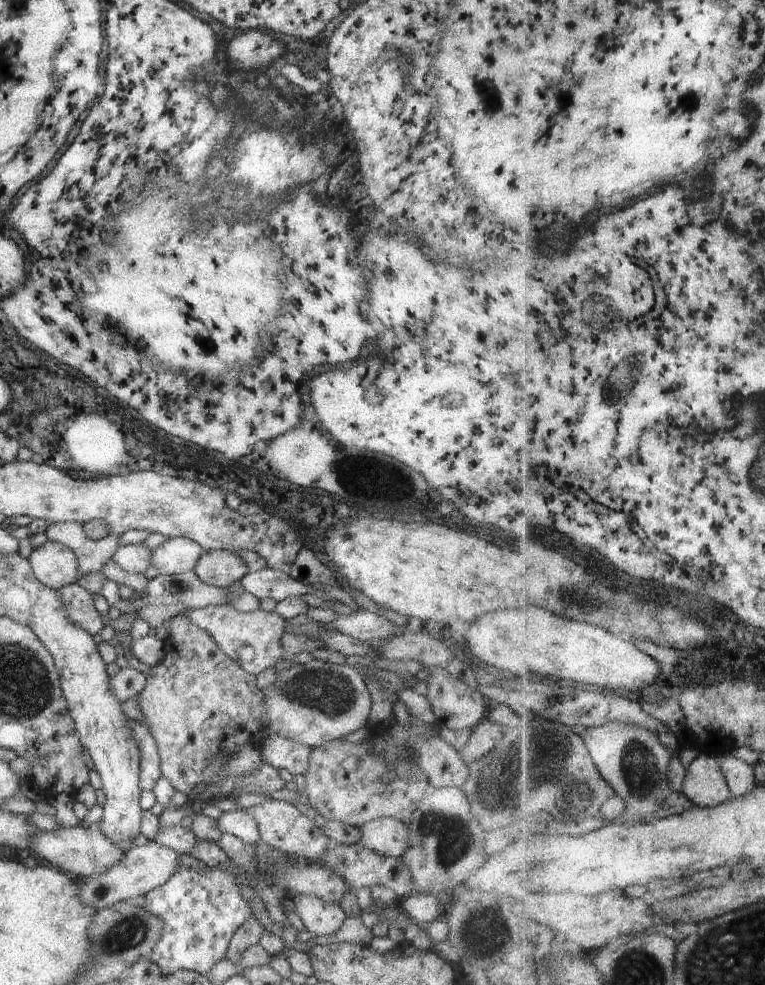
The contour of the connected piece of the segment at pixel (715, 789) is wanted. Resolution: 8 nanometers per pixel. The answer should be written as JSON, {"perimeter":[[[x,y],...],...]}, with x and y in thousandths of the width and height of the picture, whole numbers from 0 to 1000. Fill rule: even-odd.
{"perimeter":[[[922,762],[901,778],[893,804],[915,819],[928,820],[941,818],[959,809],[944,784],[941,772]]]}

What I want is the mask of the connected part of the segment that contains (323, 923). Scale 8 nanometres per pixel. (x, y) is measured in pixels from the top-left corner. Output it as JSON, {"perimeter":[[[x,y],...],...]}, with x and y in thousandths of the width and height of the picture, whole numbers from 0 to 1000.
{"perimeter":[[[392,908],[386,915],[386,922],[399,944],[416,950],[442,946],[451,933],[443,918],[424,916],[408,908]]]}

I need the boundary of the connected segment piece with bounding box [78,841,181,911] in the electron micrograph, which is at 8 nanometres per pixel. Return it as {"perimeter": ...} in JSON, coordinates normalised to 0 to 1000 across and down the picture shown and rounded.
{"perimeter":[[[195,854],[190,858],[173,860],[154,877],[144,879],[139,885],[131,886],[131,889],[103,892],[105,908],[102,910],[107,912],[107,918],[123,920],[125,925],[144,922],[154,916],[193,908],[197,904],[217,897],[235,878],[233,865],[201,854]]]}

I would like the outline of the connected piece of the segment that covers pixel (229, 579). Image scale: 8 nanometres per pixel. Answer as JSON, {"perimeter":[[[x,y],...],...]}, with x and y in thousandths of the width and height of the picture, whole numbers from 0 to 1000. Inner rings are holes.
{"perimeter":[[[288,557],[264,562],[252,580],[272,595],[299,597],[314,591],[325,582],[325,577],[310,560]]]}

